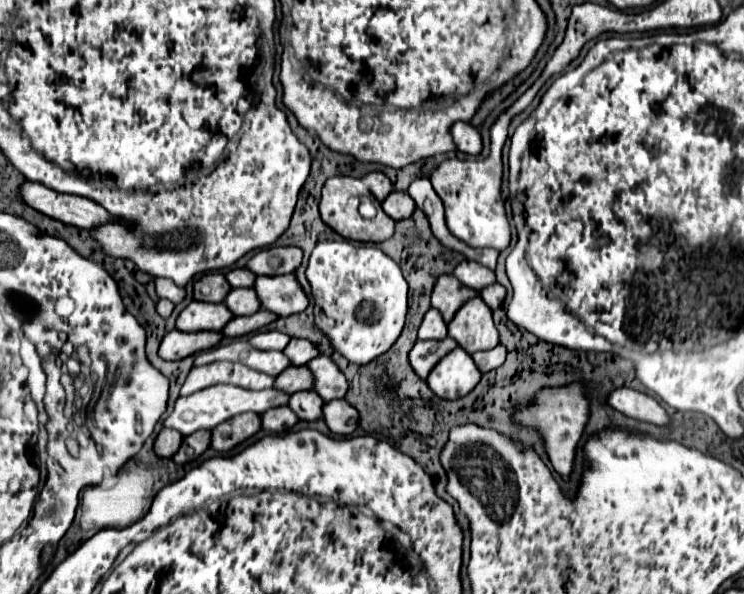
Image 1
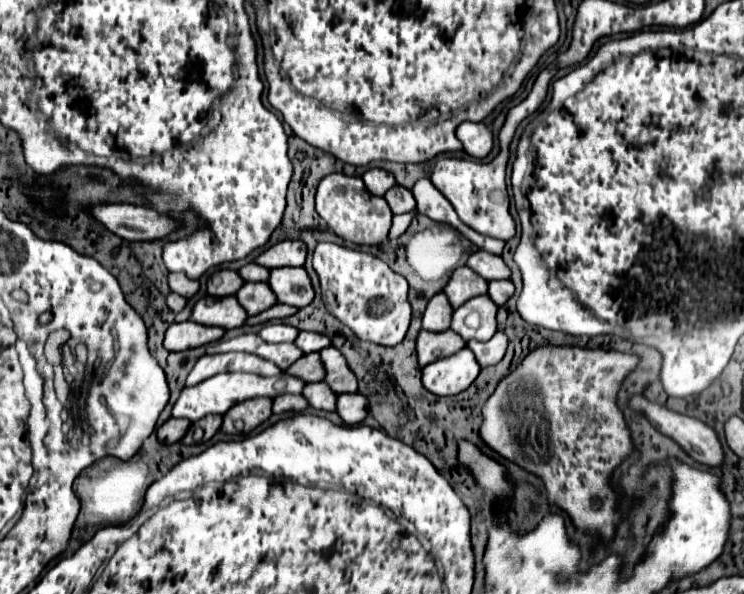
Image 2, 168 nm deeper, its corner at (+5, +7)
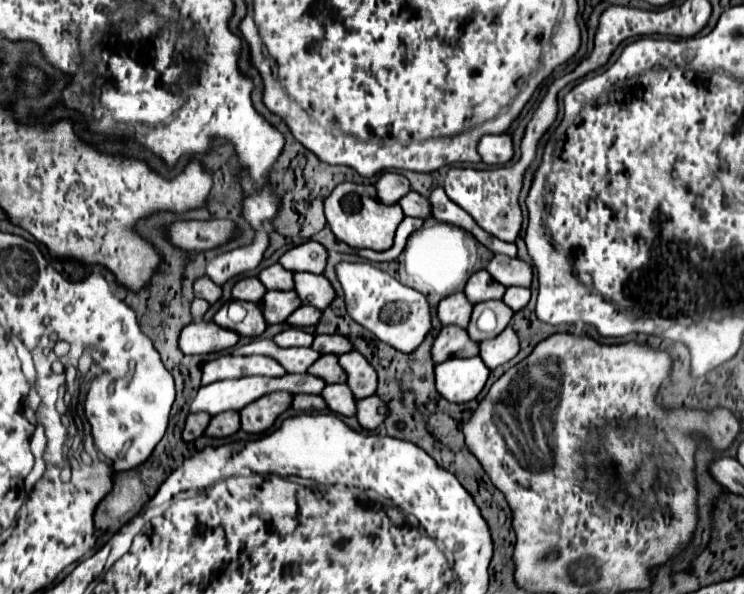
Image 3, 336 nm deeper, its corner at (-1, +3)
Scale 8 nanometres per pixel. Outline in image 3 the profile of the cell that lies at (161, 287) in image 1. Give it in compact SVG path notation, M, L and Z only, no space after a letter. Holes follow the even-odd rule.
M208 276L198 278L198 280L194 282L194 292L196 292L196 296L198 296L198 298L208 300L210 304L218 302L218 300L220 300L220 296L222 296L222 288L220 288L218 284L214 284Z

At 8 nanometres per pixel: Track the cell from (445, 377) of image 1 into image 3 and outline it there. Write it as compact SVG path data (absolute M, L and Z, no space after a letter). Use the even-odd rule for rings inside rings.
M452 358L436 364L436 390L450 402L470 402L474 400L486 380L490 370L476 358Z

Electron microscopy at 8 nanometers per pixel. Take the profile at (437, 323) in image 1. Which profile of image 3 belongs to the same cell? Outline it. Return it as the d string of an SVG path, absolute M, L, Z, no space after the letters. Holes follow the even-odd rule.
M456 292L438 304L438 318L440 318L442 326L456 324L460 328L466 328L470 322L472 308L474 306L468 302L468 298L462 292Z

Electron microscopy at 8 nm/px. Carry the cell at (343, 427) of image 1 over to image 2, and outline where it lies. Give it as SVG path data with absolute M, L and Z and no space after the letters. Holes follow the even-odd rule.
M338 394L336 412L346 424L358 424L368 414L368 400L362 394Z

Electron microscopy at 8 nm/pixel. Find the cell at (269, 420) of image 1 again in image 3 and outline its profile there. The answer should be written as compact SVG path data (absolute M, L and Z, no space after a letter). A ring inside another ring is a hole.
M296 394L294 396L294 410L324 410L326 402L322 396L314 396L314 394Z

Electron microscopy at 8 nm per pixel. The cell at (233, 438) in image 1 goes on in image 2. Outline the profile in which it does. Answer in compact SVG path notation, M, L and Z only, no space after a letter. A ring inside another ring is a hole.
M258 398L258 400L246 400L246 404L236 404L230 408L230 412L222 418L222 432L226 434L248 434L258 424L270 418L272 414L272 400L270 398Z

